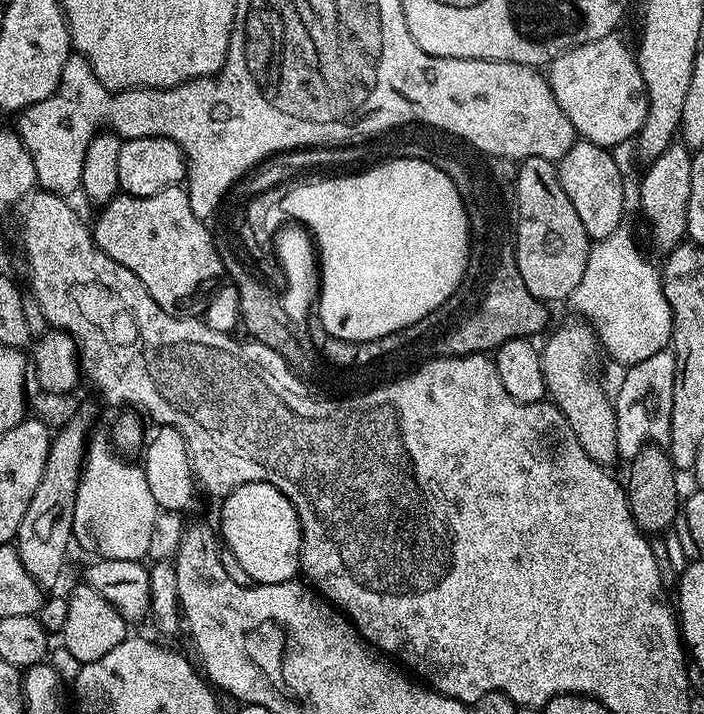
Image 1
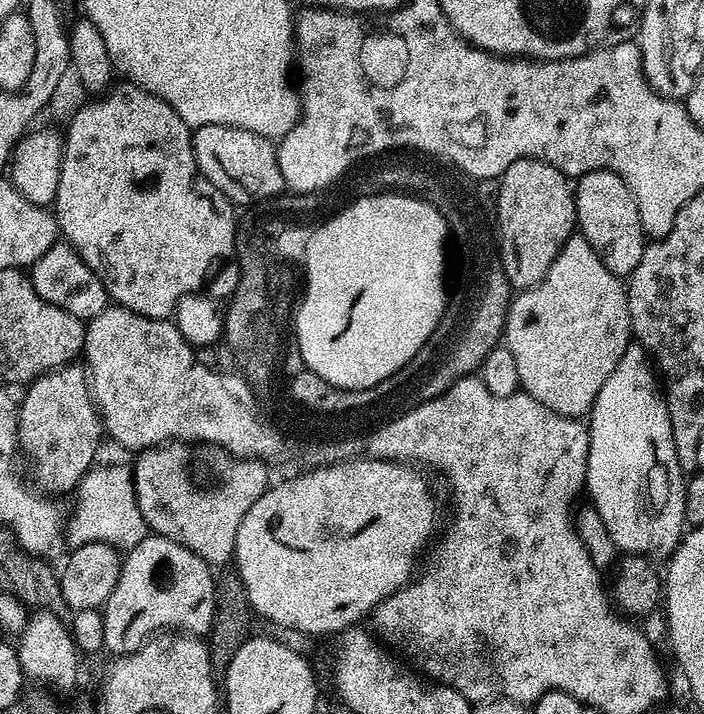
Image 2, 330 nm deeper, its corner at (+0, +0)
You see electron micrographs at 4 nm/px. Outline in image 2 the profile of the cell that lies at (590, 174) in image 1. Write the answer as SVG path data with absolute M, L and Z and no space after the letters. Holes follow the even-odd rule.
M605 168L587 172L574 184L576 198L576 228L579 235L594 246L594 254L615 276L627 278L632 275L634 266L642 262L646 237L644 227L638 214L634 194L622 182L618 174L608 172Z

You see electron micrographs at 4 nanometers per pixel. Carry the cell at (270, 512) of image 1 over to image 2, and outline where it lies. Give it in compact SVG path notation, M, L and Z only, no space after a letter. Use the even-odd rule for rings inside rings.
M363 459L344 460L341 464L328 462L299 474L289 475L286 478L289 480L284 480L281 484L273 483L268 491L262 494L262 498L258 498L258 502L254 502L250 510L246 510L246 518L242 518L242 526L238 526L234 568L240 574L240 581L244 583L253 613L265 616L278 626L303 632L312 638L328 636L331 632L339 634L347 628L359 625L360 619L363 616L365 619L384 597L393 596L399 588L403 588L413 579L412 567L416 564L416 552L422 551L427 546L428 539L430 539L429 544L433 539L432 531L436 528L436 496L432 493L427 478L423 476L423 471L415 467L398 466L394 460Z

